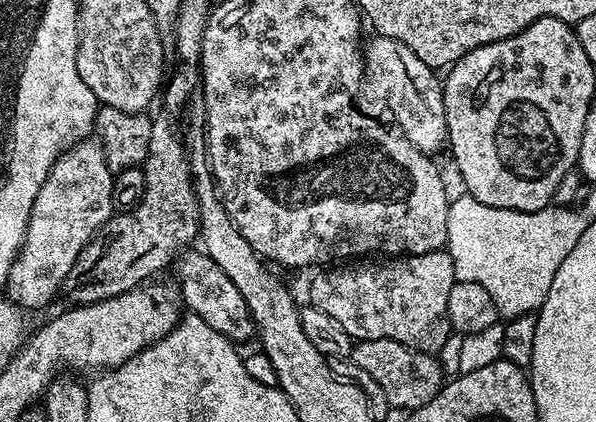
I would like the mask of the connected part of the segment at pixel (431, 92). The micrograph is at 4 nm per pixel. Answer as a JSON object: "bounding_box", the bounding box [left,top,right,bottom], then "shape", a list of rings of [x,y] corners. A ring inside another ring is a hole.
{"bounding_box":[363,35,448,154],"shape":[[[373,35],[373,40],[363,45],[364,74],[366,84],[373,88],[388,103],[392,111],[395,127],[420,152],[436,154],[445,147],[448,138],[446,110],[444,109],[444,90],[439,75],[410,46],[402,46],[394,38]]]}

